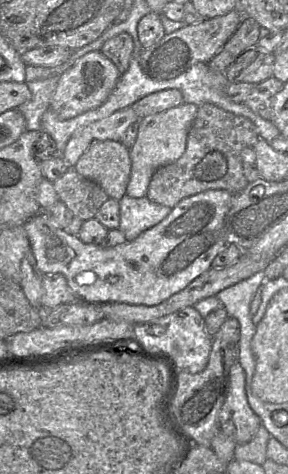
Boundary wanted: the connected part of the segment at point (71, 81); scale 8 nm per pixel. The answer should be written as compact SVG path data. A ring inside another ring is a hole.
M91 51L58 76L50 108L60 119L64 120L93 110L107 100L120 77L121 73L117 67L101 51Z

